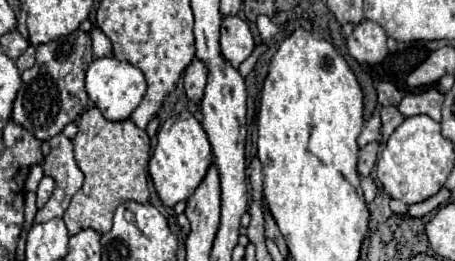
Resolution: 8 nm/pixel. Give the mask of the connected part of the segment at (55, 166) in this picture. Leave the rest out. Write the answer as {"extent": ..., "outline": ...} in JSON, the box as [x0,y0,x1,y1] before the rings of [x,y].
{"extent":[34,132,84,222],"outline":[[[62,132],[52,136],[48,140],[50,154],[44,156],[42,170],[46,176],[50,176],[56,182],[56,190],[46,202],[44,208],[38,210],[34,222],[46,222],[50,218],[62,218],[70,198],[76,190],[80,190],[84,182],[82,170],[76,166],[74,160],[74,144],[70,138],[66,138]]]}

